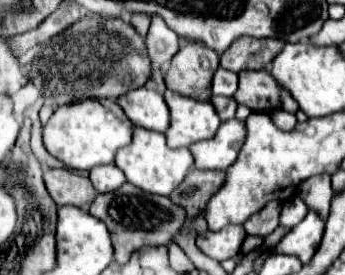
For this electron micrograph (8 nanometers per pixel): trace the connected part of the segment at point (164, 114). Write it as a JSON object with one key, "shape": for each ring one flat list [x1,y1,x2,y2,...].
{"shape":[[139,87,135,91,121,95,117,103,123,107,125,115,131,119,135,127,143,127,159,133,165,133,169,129,171,123,169,107,163,95,157,91,149,87]]}

